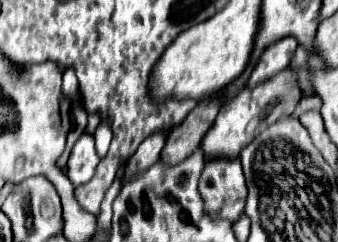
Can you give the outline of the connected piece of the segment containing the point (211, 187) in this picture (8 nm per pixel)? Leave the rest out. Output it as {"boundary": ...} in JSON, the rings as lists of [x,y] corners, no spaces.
{"boundary":[[[211,158],[205,162],[199,192],[205,198],[205,210],[217,218],[235,222],[245,208],[245,178],[237,158]]]}

